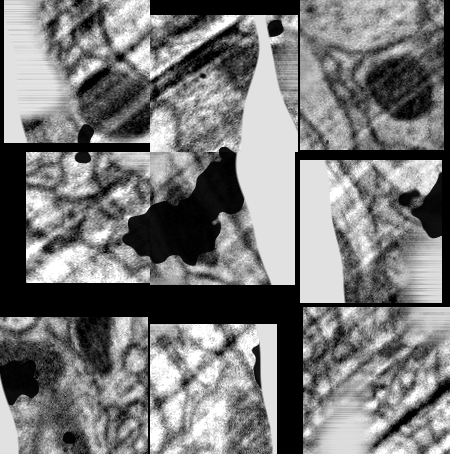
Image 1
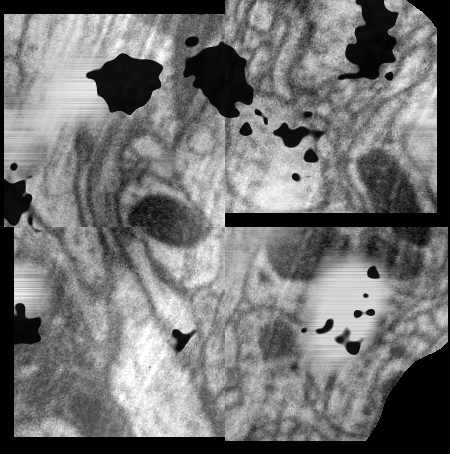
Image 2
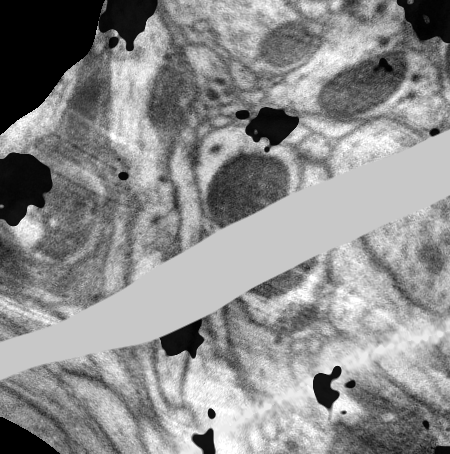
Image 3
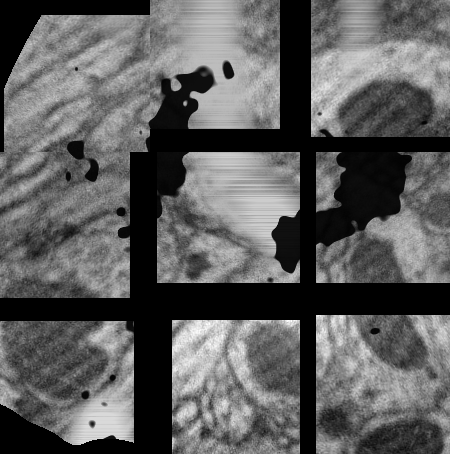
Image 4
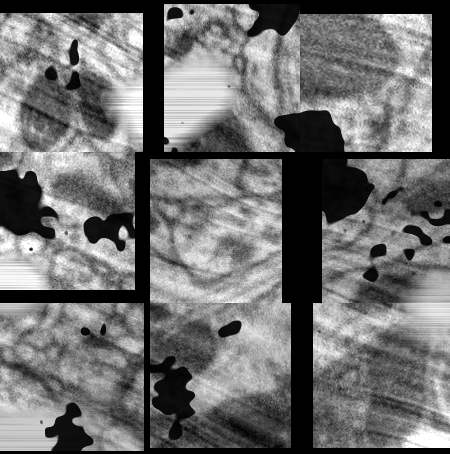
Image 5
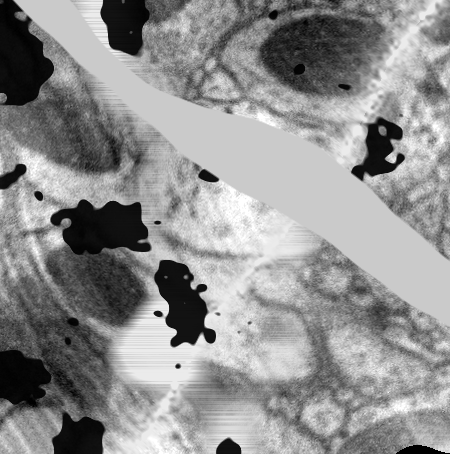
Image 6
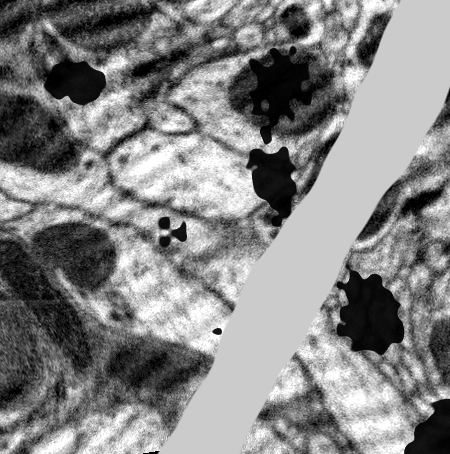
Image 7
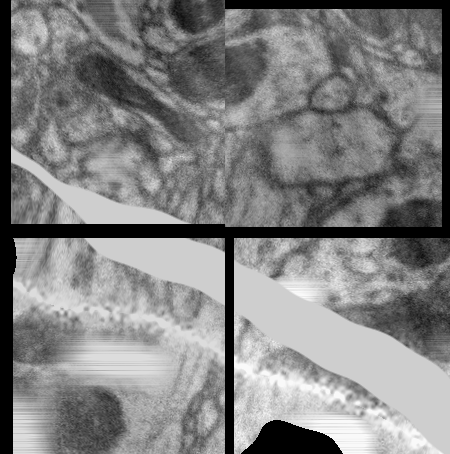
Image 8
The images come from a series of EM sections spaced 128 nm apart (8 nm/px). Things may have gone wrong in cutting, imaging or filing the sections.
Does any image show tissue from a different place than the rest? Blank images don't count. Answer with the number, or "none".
none

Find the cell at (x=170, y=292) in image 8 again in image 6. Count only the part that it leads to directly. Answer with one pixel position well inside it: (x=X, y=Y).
(x=334, y=278)

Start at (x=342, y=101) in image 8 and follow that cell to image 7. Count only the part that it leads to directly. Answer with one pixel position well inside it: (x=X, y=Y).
(x=166, y=117)

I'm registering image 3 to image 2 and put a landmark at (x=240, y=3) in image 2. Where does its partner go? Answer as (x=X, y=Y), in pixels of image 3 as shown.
(x=447, y=386)

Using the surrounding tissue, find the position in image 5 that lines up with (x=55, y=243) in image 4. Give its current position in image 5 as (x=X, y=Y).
(x=377, y=124)

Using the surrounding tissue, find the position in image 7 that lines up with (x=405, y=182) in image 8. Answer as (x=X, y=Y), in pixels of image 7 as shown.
(x=85, y=202)

